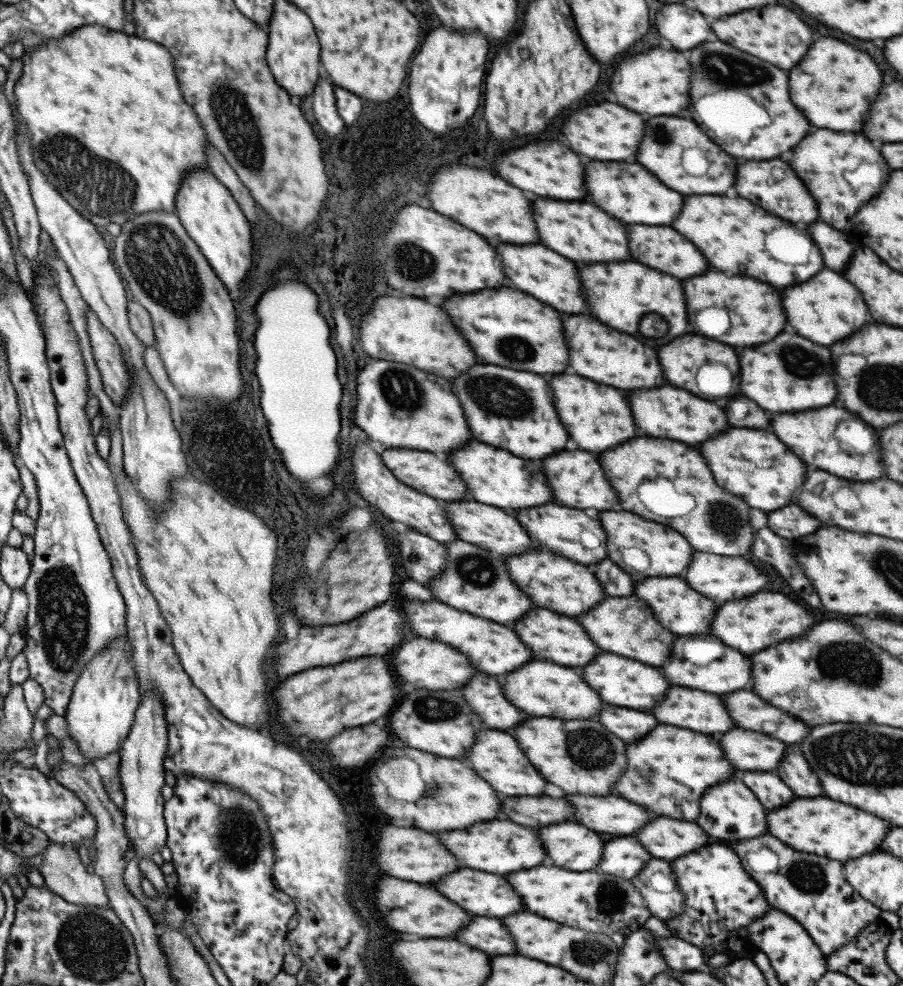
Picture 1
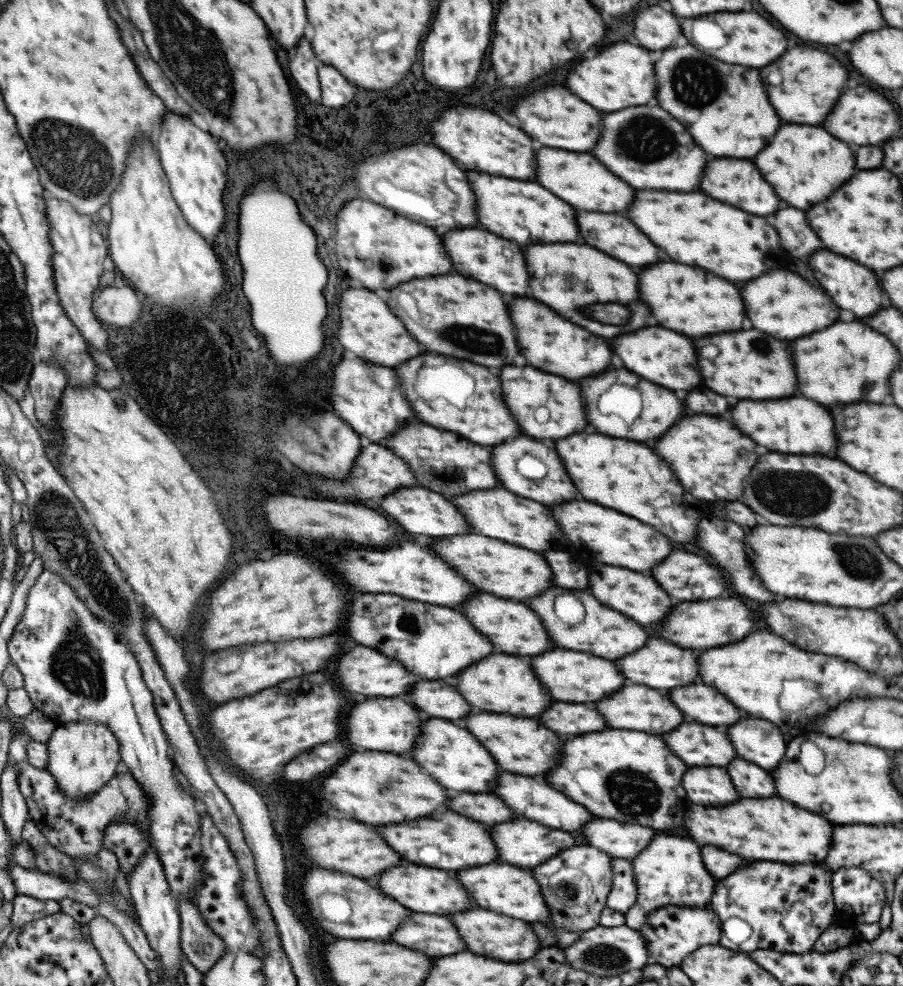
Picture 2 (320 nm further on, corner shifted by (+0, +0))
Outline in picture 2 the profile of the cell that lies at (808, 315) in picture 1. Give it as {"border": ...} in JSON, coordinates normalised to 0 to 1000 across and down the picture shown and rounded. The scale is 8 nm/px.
{"border":[[[856,274],[845,278],[836,284],[829,284],[821,290],[821,302],[825,310],[825,323],[829,325],[832,333],[854,339],[863,345],[880,345],[885,341],[905,337],[927,325],[927,312],[920,308],[911,292],[907,288],[896,288],[883,278]]]}

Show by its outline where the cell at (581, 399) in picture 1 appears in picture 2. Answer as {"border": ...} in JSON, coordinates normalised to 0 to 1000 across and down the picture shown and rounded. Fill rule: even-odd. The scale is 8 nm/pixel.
{"border":[[[559,370],[548,375],[555,396],[557,408],[561,408],[564,420],[570,424],[573,432],[579,440],[590,444],[623,444],[650,434],[643,398],[639,389],[632,389],[619,381],[601,379],[588,371]],[[597,426],[599,428],[597,428]]]}

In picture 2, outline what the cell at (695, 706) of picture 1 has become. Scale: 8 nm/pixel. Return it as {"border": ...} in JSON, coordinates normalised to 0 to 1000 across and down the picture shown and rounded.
{"border":[[[703,694],[688,696],[685,702],[674,704],[674,708],[668,708],[657,714],[659,714],[659,720],[663,720],[663,724],[670,728],[670,732],[674,732],[674,738],[683,738],[683,740],[708,740],[708,742],[732,744],[732,742],[741,742],[743,738],[756,732],[756,728],[752,726],[752,720],[743,716],[741,708],[736,708],[734,704],[717,696],[703,696]]]}

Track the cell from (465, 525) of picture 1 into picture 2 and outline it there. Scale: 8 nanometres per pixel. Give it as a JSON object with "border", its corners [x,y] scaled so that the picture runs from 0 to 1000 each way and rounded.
{"border":[[[464,493],[444,495],[435,500],[427,501],[424,507],[420,509],[420,515],[425,521],[433,523],[440,531],[444,532],[446,538],[455,542],[468,542],[465,547],[498,545],[502,542],[517,542],[517,533],[511,525],[511,521],[499,513],[488,501],[480,501],[475,497]]]}

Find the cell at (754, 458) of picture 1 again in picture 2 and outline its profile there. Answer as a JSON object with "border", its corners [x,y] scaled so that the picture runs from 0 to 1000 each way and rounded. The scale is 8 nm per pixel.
{"border":[[[763,420],[754,422],[752,428],[748,428],[748,432],[743,432],[743,436],[734,440],[734,444],[728,444],[721,454],[725,456],[725,460],[730,460],[730,465],[739,469],[743,479],[750,483],[754,493],[763,497],[765,503],[792,511],[801,507],[818,507],[823,485],[829,481],[829,475],[836,471],[836,465],[838,465],[838,460],[834,458],[836,450],[827,442],[823,442],[818,436],[814,436],[810,428],[803,428],[792,422],[763,422]]]}

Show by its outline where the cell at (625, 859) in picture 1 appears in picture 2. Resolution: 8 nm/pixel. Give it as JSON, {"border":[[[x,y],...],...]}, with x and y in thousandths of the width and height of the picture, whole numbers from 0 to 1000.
{"border":[[[635,858],[592,878],[592,895],[597,897],[601,915],[609,927],[609,936],[587,936],[599,961],[616,957],[616,941],[647,944],[662,938],[664,925],[671,919],[671,909],[677,901],[676,868],[650,858]]]}

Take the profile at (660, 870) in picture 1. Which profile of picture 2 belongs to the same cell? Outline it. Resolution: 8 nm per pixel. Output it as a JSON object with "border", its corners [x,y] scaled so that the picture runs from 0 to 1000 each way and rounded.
{"border":[[[680,870],[677,877],[677,901],[671,909],[671,919],[691,928],[702,917],[705,906],[703,888],[697,872]]]}

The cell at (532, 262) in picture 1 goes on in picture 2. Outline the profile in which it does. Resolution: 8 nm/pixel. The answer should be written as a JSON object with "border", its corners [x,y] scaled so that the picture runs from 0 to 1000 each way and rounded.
{"border":[[[526,231],[497,233],[488,241],[495,254],[495,260],[499,264],[499,270],[508,278],[524,282],[533,288],[539,288],[559,298],[570,298],[570,300],[584,298],[584,274],[581,274],[577,254],[573,247],[566,247],[553,239],[546,239],[544,235],[526,233]]]}

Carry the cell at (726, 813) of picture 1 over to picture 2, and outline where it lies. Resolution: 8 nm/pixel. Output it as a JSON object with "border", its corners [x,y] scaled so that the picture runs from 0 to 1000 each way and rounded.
{"border":[[[763,779],[754,789],[754,797],[761,811],[776,817],[801,817],[818,809],[801,779]]]}

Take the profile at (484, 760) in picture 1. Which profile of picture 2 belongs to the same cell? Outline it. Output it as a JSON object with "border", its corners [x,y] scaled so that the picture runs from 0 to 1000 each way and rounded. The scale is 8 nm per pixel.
{"border":[[[486,728],[468,732],[468,740],[464,742],[464,748],[460,751],[460,757],[454,763],[455,769],[460,769],[460,773],[468,781],[473,781],[473,785],[477,785],[482,793],[486,793],[491,799],[508,803],[542,803],[553,785],[542,763],[530,757],[530,753],[517,740]]]}

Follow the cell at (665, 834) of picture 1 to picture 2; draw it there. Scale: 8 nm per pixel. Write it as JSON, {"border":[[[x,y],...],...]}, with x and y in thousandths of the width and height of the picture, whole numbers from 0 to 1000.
{"border":[[[657,830],[654,834],[646,836],[641,842],[641,852],[648,850],[650,858],[659,858],[661,862],[680,870],[703,870],[717,854],[723,850],[723,842],[707,836],[683,834],[672,830]]]}

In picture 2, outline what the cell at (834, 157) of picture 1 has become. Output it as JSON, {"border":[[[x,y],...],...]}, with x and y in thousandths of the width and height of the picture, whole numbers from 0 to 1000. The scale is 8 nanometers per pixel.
{"border":[[[883,126],[865,128],[834,164],[854,187],[860,201],[885,213],[894,213],[896,209],[911,205],[925,191],[942,181],[947,166],[945,152],[938,146],[918,138],[909,130]]]}

